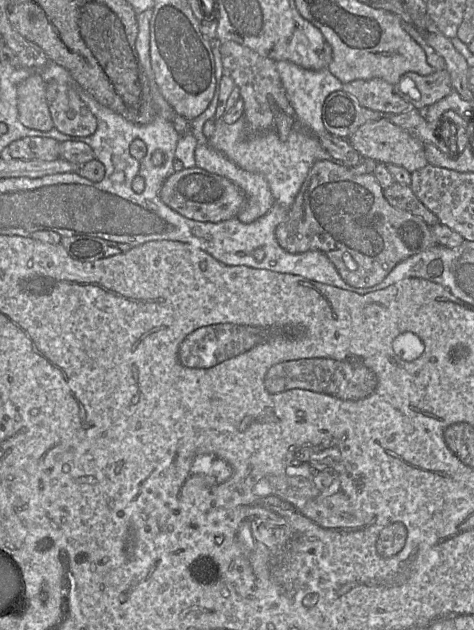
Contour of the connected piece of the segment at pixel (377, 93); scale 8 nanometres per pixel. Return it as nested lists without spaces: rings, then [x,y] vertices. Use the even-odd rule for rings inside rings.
[[[380,78],[354,80],[343,83],[342,91],[352,94],[361,106],[384,114],[401,114],[414,108],[412,104],[404,100],[395,92],[393,85]]]

